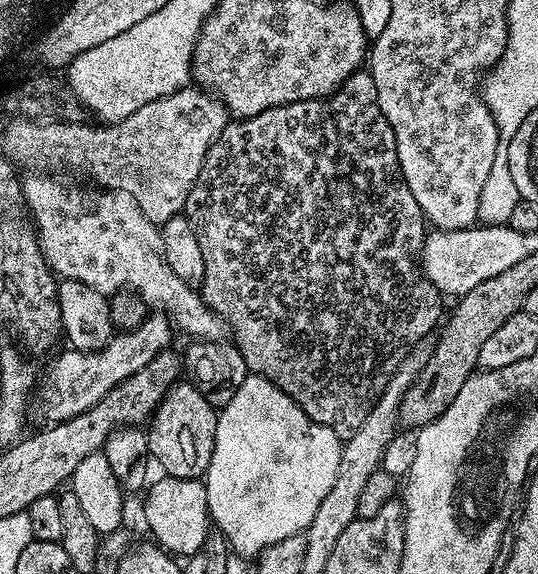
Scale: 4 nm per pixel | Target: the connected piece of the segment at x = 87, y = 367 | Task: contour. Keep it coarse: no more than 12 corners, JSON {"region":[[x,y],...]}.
{"region":[[151,314],[95,352],[66,350],[38,381],[51,424],[97,406],[172,347]]}

